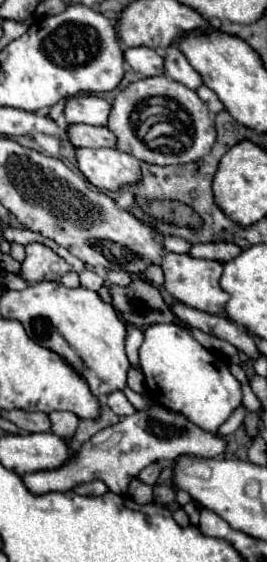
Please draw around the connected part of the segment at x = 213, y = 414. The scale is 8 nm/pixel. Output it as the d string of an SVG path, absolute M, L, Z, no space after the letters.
M175 323L147 327L139 359L147 395L159 405L183 413L189 421L205 427L205 431L217 431L229 419L233 409L241 405L241 385L231 375L227 363L219 361L211 351L195 341L187 327Z

